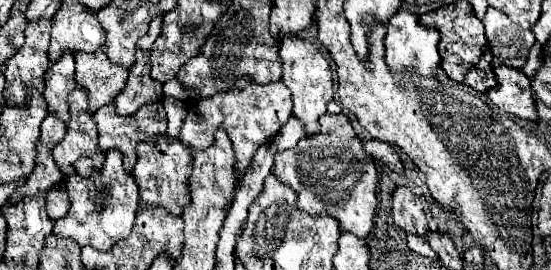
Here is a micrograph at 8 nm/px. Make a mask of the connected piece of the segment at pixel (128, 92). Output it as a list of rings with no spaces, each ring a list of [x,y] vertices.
[[[163,16],[153,18],[151,26],[149,26],[149,32],[137,42],[135,64],[129,70],[129,78],[127,78],[125,88],[115,98],[117,114],[121,114],[121,116],[135,114],[135,110],[139,110],[139,106],[153,104],[153,102],[163,98],[163,84],[155,82],[149,76],[149,54],[151,54],[153,42],[161,34],[161,24],[163,24]]]

